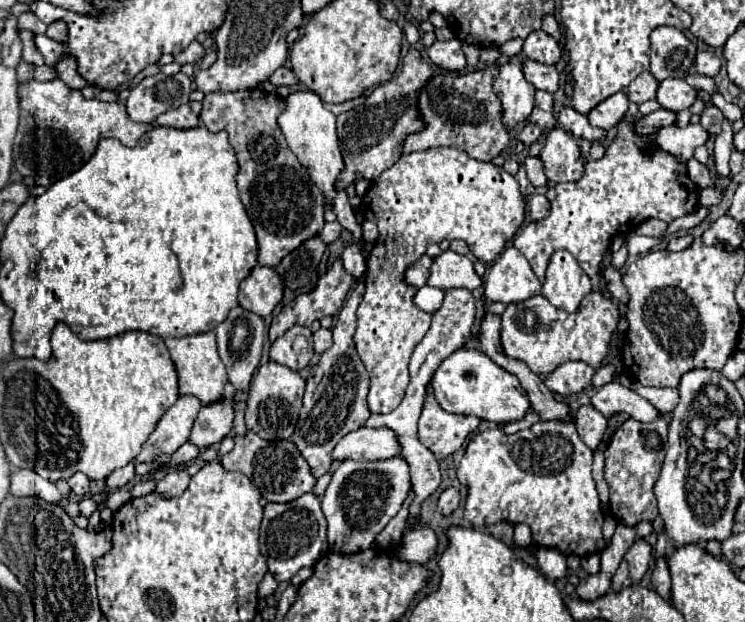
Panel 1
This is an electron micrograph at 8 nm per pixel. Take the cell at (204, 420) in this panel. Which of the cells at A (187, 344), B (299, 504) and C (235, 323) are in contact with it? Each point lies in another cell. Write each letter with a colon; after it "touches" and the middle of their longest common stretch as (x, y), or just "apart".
A: touches (219, 397)
B: apart
C: touches (233, 385)

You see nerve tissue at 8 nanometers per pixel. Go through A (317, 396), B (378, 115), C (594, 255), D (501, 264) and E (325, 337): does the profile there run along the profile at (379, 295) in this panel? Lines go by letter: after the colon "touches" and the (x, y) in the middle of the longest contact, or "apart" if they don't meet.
A: touches (357, 351)
B: touches (388, 168)
C: touches (516, 233)
D: touches (501, 252)
E: apart

